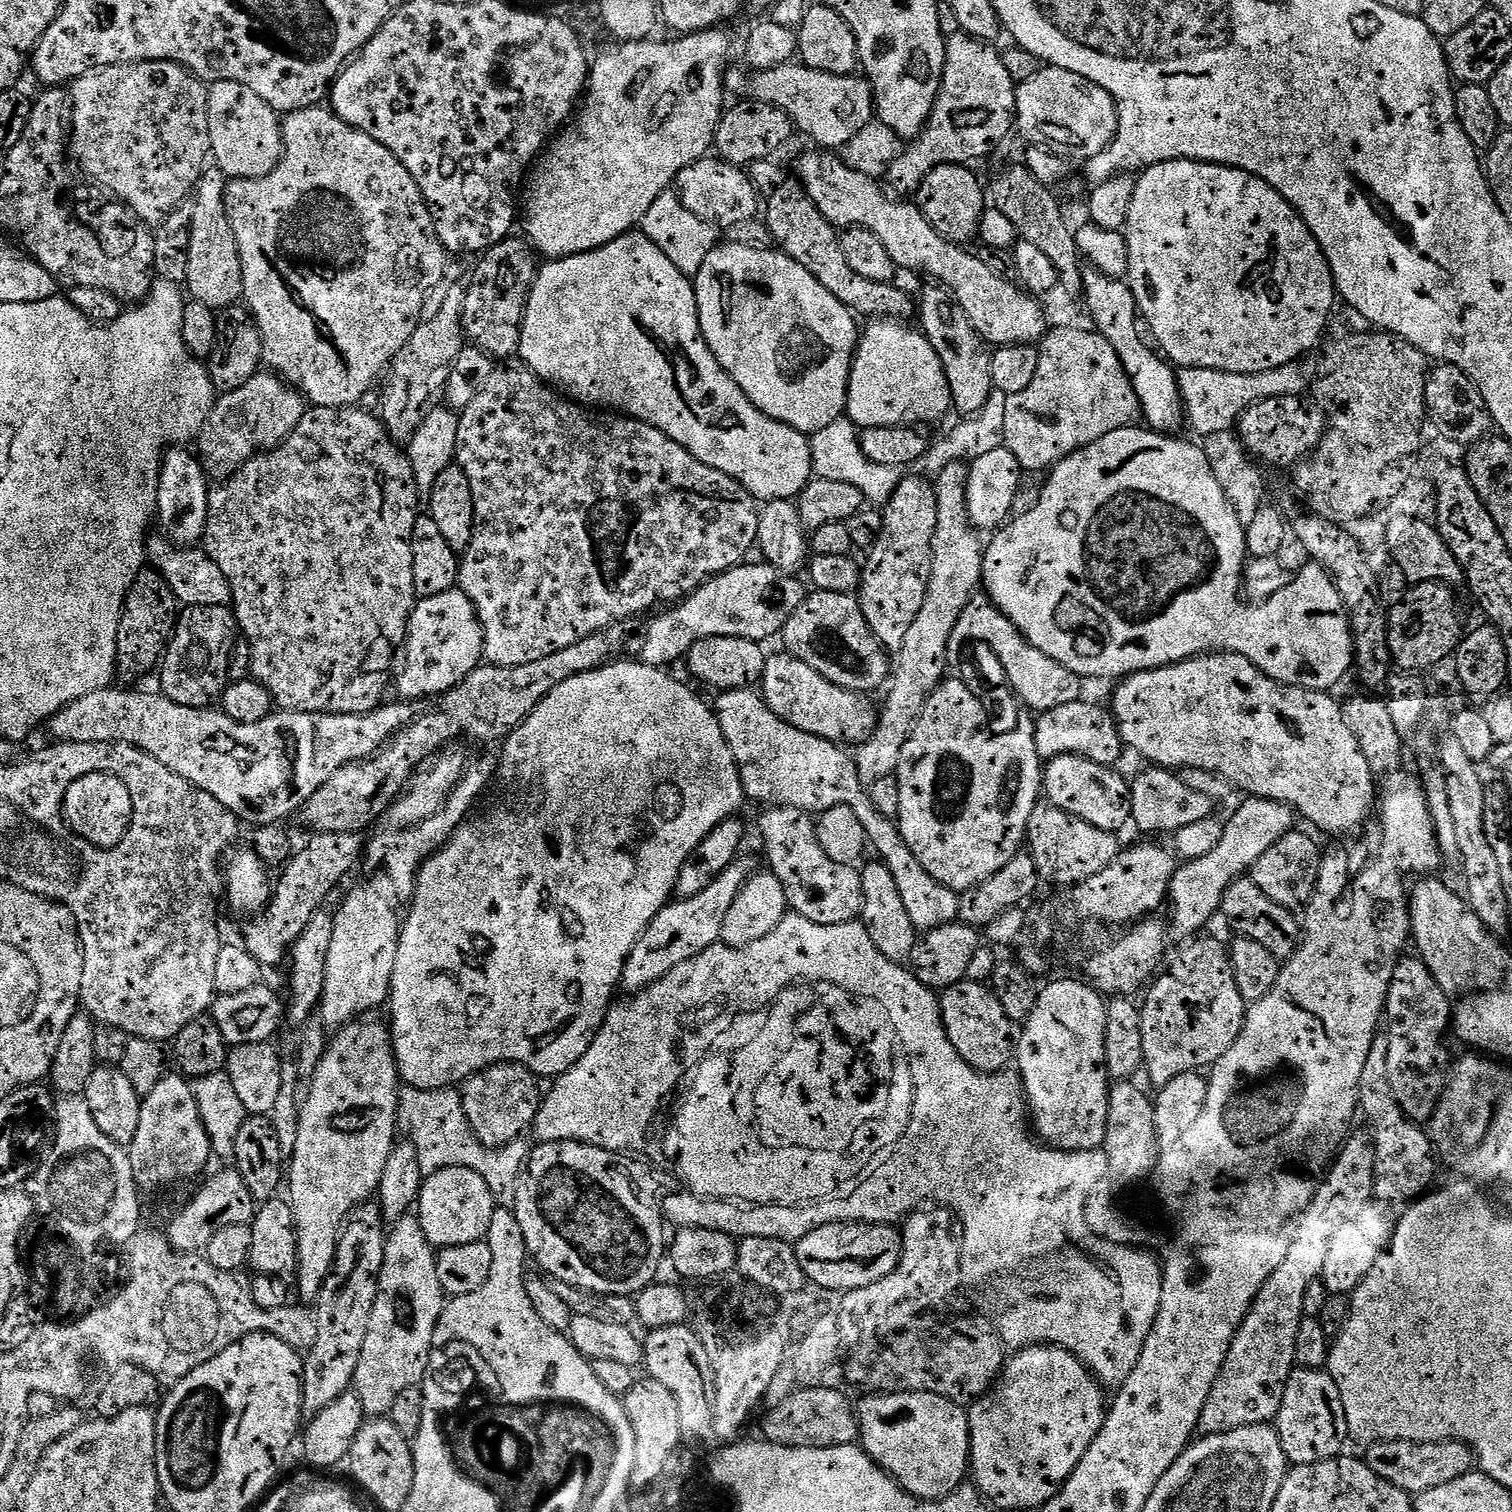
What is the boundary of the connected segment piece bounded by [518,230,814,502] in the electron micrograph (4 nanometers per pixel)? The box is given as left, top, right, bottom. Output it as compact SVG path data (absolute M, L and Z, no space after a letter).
M633 230L625 236L614 238L614 242L610 242L598 250L563 256L560 260L549 259L539 265L536 280L532 283L532 289L528 295L524 321L520 327L518 356L539 380L559 390L569 400L593 410L611 410L616 414L623 413L623 415L632 417L633 420L641 420L658 430L662 430L671 440L678 442L678 446L682 446L690 455L698 458L698 462L737 480L757 501L795 501L804 491L805 486L814 479L809 437L805 433L762 414L762 410L758 410L754 406L754 402L750 402L750 398L746 398L746 394L742 394L742 388L734 382L734 378L730 378L730 374L726 374L726 370L722 370L718 358L714 358L714 354L710 350L710 346L704 341L704 335L700 329L698 302L696 301L693 281L684 276L681 270L678 270L678 267L674 266L665 254L662 254L662 250L650 238L644 236L640 230Z

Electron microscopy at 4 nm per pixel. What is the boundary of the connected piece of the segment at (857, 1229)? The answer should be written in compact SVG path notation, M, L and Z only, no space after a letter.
M827 1224L818 1226L818 1230L810 1230L810 1234L806 1234L806 1238L799 1240L794 1247L798 1266L802 1266L809 1285L817 1284L828 1292L843 1294L882 1282L882 1278L894 1271L900 1261L900 1232L891 1224Z

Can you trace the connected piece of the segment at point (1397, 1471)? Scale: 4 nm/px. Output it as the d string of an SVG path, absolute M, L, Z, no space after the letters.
M1387 1440L1377 1444L1367 1445L1363 1449L1362 1459L1378 1478L1386 1478L1403 1492L1419 1494L1426 1490L1434 1490L1434 1486L1442 1486L1445 1482L1452 1482L1454 1478L1465 1476L1473 1471L1474 1452L1467 1444L1460 1444L1457 1440L1443 1440L1442 1442L1406 1442L1405 1440Z

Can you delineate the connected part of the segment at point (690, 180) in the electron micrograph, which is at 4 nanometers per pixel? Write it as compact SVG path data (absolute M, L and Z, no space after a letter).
M707 156L679 172L676 192L690 212L722 230L750 221L759 213L759 193L747 171L716 156Z

